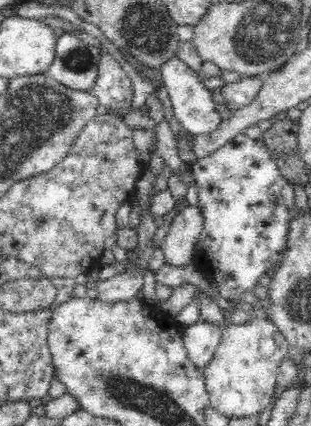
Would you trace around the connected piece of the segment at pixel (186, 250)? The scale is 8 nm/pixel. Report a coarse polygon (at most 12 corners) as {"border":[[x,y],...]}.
{"border":[[199,207],[174,216],[161,243],[166,263],[193,265]]}

